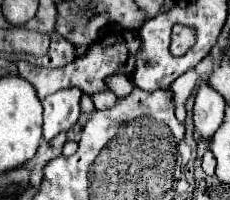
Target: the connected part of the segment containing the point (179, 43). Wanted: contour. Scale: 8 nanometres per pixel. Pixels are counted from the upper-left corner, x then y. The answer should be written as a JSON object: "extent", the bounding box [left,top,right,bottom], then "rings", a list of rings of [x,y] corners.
{"extent":[169,25,194,56],"rings":[[[174,25],[169,46],[174,56],[184,55],[194,45],[194,29],[186,29],[184,25]]]}

